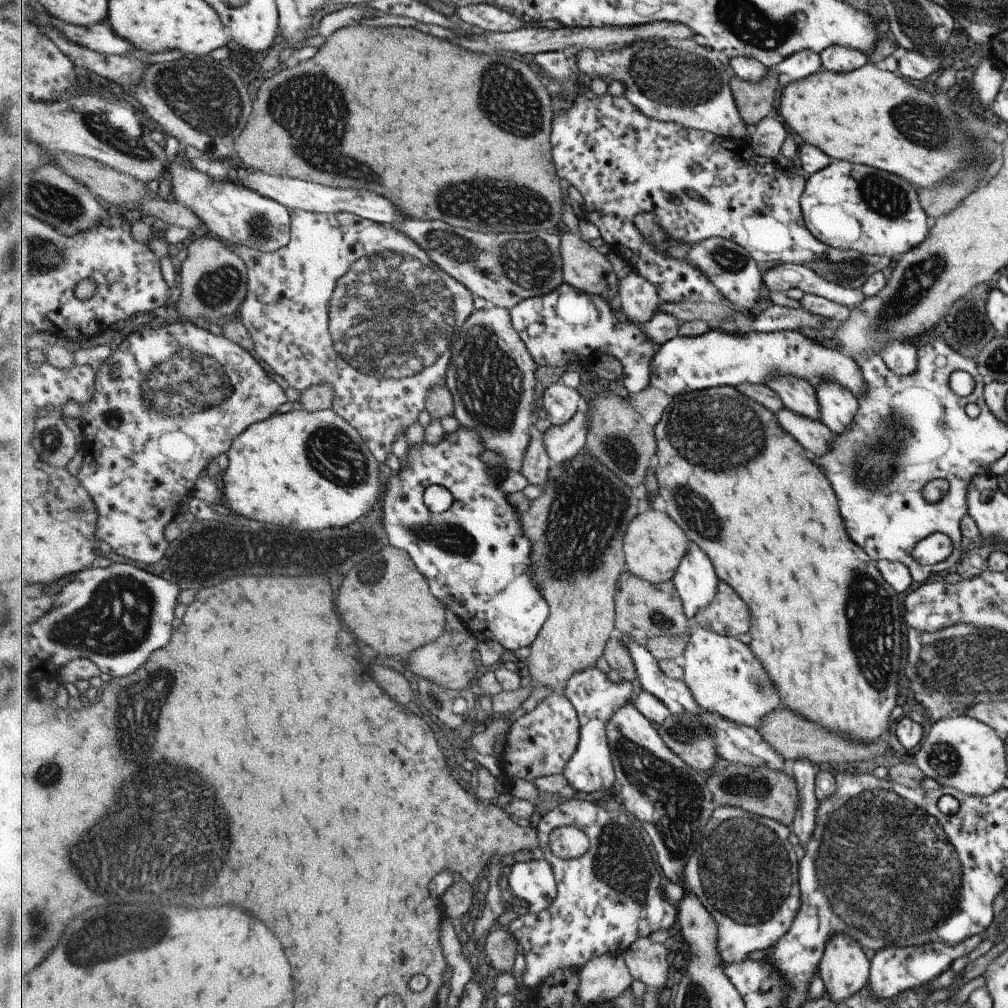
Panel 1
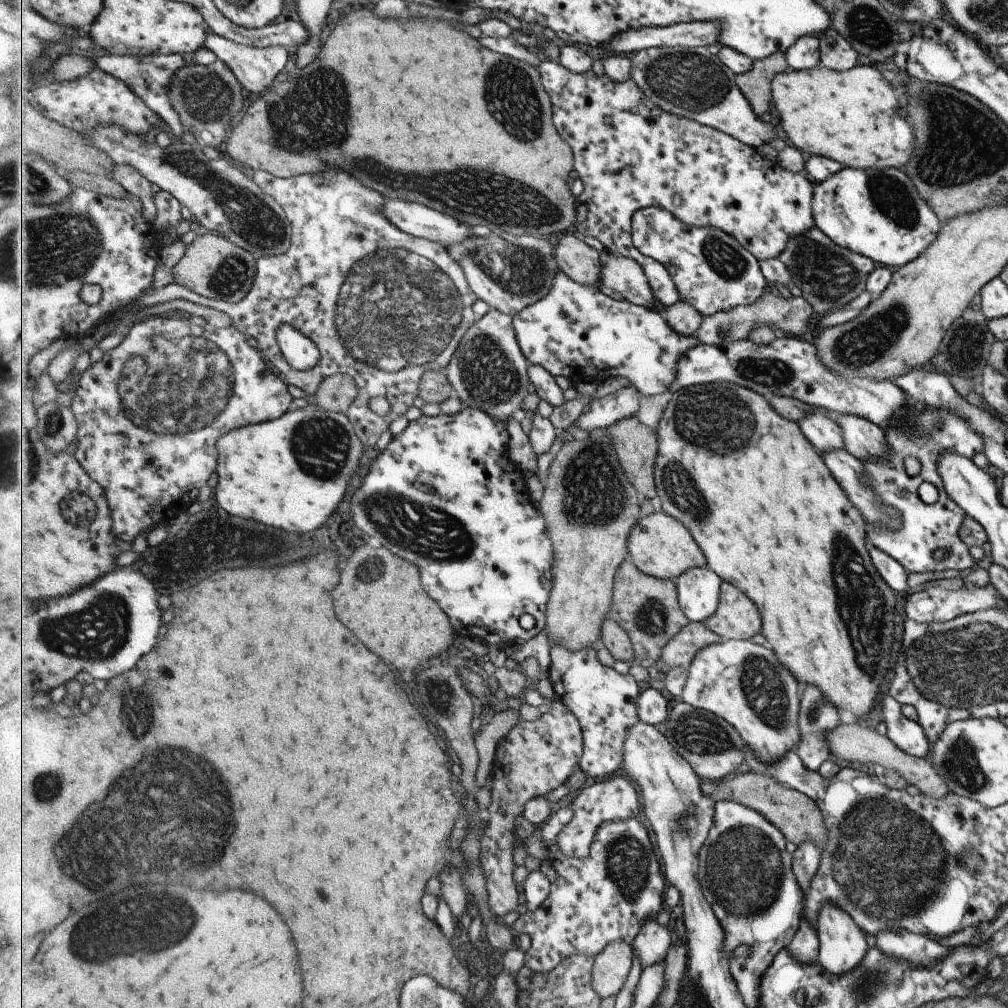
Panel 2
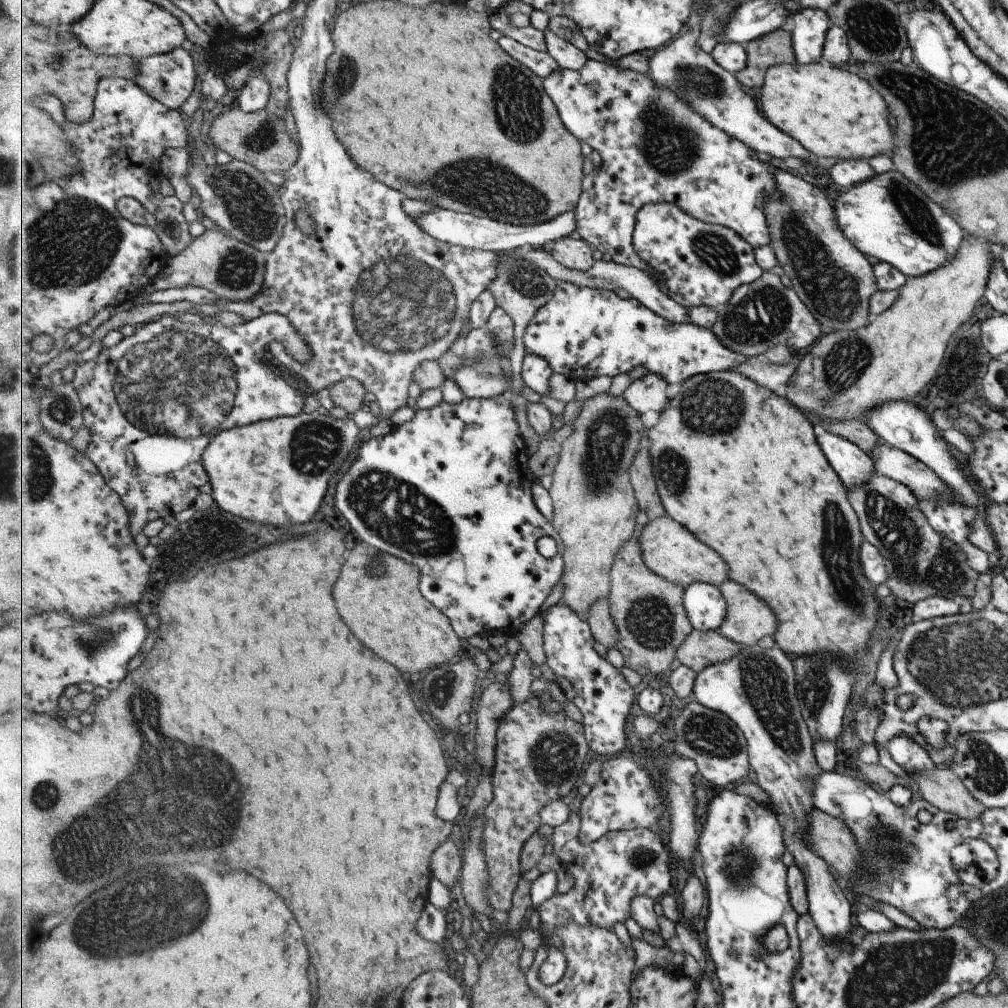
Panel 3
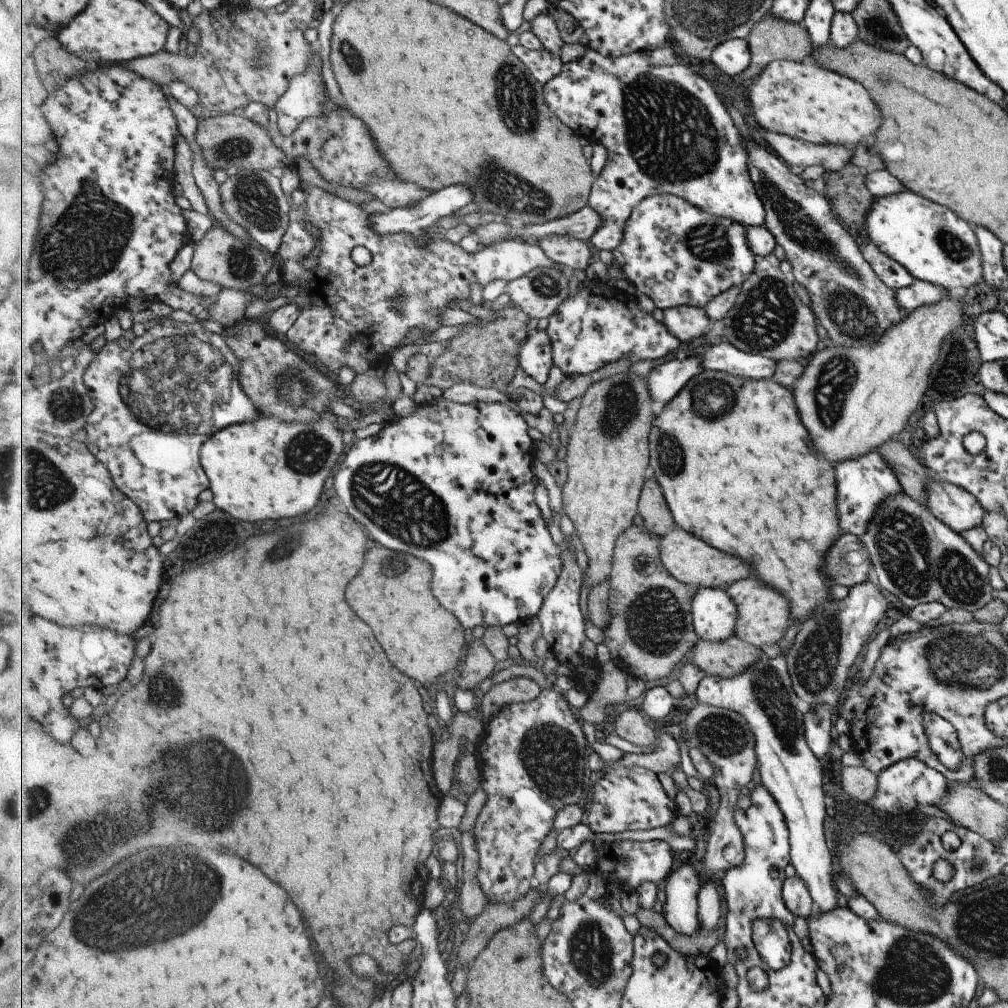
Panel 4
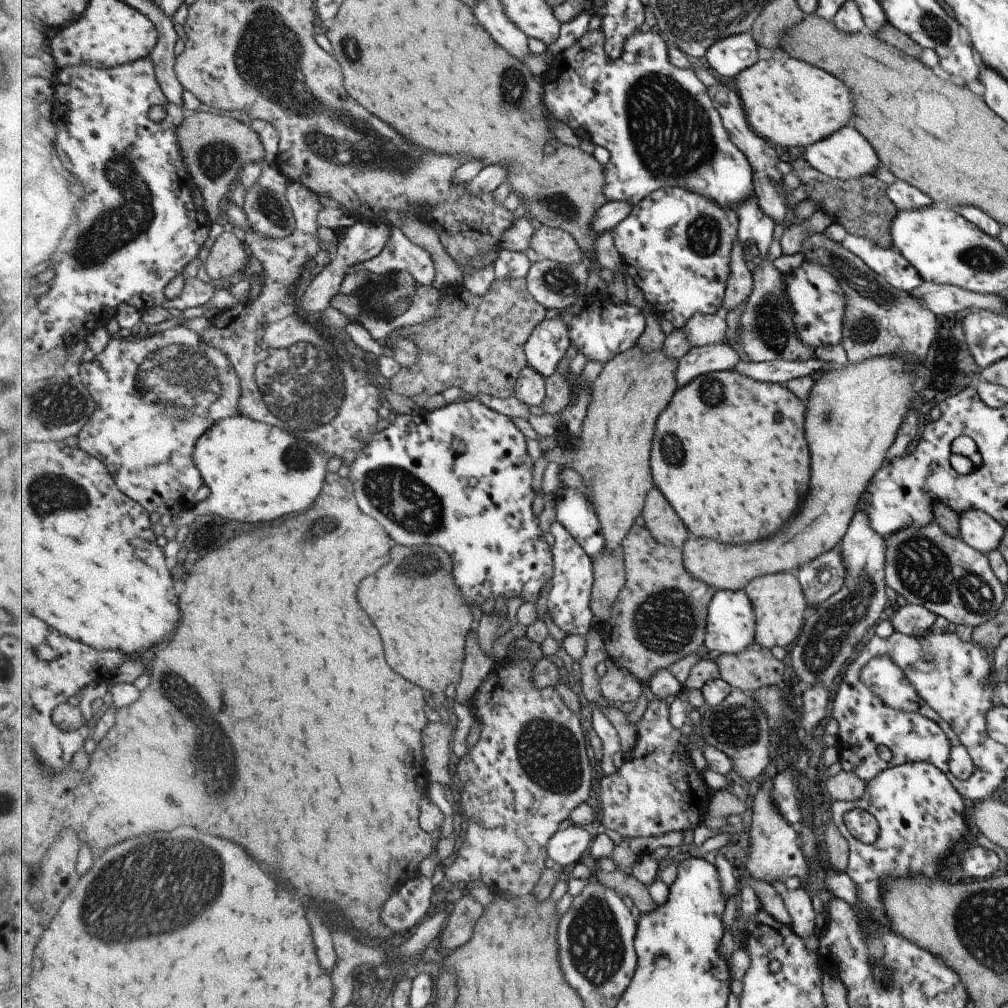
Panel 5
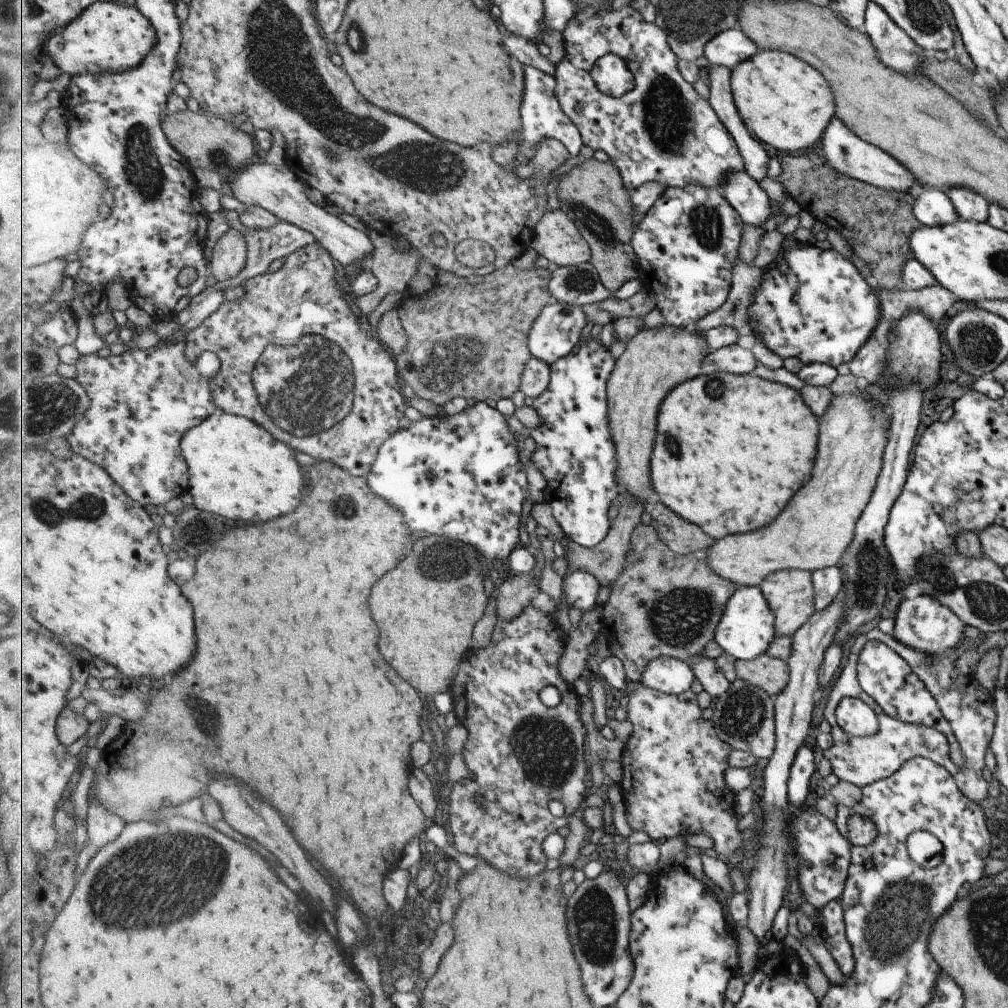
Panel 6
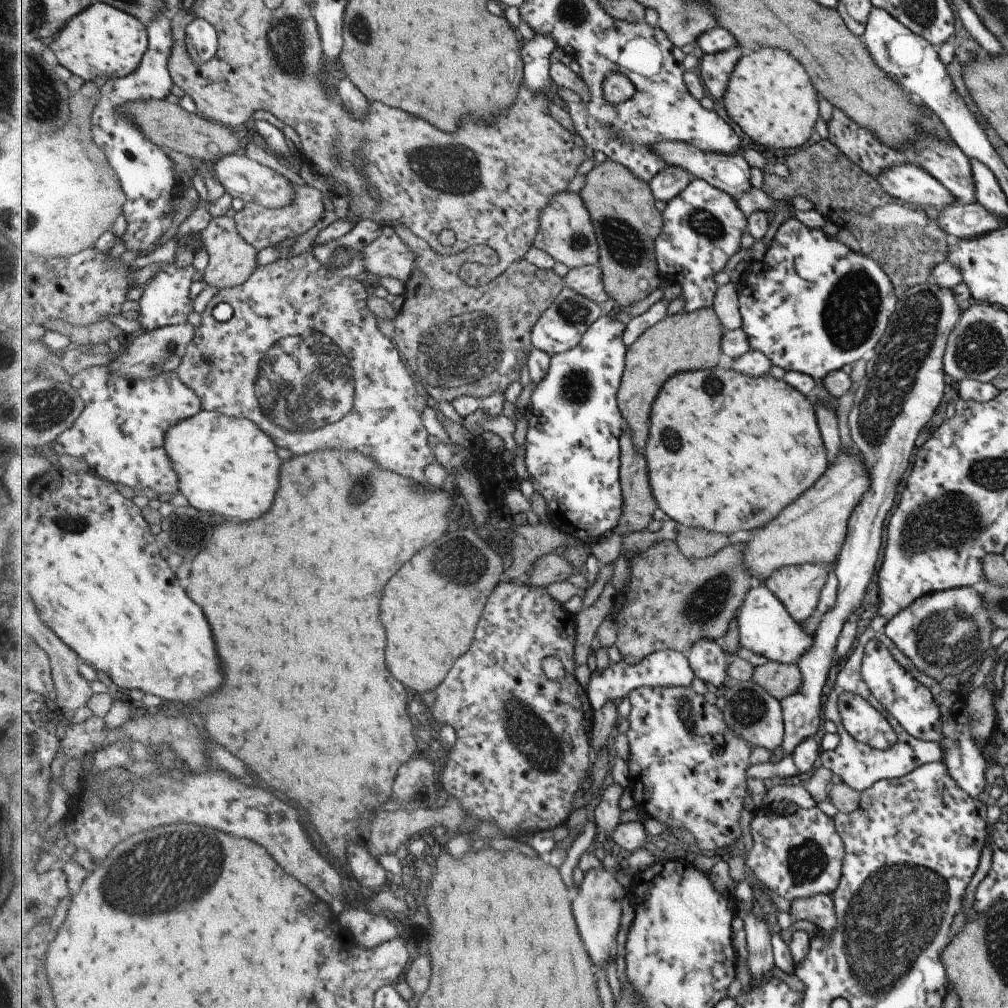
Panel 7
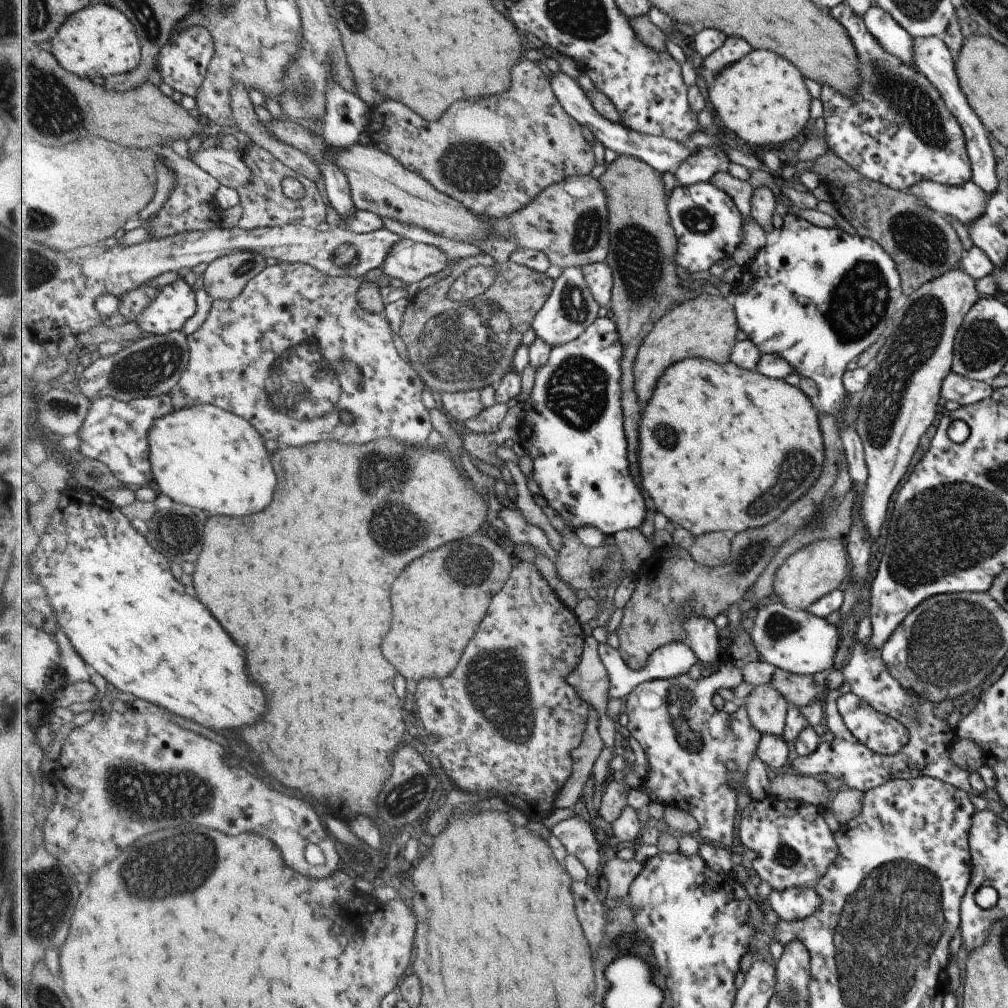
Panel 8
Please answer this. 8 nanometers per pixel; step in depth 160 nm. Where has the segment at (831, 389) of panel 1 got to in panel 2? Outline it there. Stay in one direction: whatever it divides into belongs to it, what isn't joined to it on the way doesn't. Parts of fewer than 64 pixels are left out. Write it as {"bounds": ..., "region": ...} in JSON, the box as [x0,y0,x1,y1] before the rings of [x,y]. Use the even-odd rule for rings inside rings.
{"bounds":[833,415,890,461],"region":[[[833,415],[840,428],[844,449],[860,461],[875,461],[890,454],[884,432],[872,422],[855,415]]]}

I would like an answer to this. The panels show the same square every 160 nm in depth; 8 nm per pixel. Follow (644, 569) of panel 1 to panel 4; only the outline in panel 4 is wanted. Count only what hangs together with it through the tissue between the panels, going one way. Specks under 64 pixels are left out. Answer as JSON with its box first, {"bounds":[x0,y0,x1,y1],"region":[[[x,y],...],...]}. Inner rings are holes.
{"bounds":[661,525,753,589],"region":[[[678,525],[661,537],[661,560],[665,568],[679,582],[691,586],[728,589],[729,586],[735,585],[735,582],[741,581],[741,578],[753,576],[753,566],[749,562],[743,562],[737,556],[725,554]]]}

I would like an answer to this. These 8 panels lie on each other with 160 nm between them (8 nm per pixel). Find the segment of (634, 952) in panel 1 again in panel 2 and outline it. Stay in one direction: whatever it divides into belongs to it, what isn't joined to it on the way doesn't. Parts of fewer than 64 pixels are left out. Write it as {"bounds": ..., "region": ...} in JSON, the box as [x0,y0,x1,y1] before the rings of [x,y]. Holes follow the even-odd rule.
{"bounds":[633,919,674,968],"region":[[[655,919],[645,921],[633,944],[639,956],[641,968],[657,963],[665,964],[674,943],[669,928],[661,926]]]}

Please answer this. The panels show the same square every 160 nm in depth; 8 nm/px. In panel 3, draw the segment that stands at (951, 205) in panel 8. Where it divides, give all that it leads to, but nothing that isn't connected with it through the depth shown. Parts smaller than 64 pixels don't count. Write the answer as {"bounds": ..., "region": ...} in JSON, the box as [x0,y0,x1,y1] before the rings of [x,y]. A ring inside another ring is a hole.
{"bounds":[649,12,810,162],"region":[[[691,12],[689,20],[686,25],[689,31],[682,36],[675,38],[669,44],[665,45],[660,50],[651,53],[650,58],[650,72],[649,76],[658,84],[658,87],[667,87],[674,90],[680,97],[687,99],[702,115],[705,115],[715,126],[721,127],[726,130],[730,135],[746,143],[755,152],[766,152],[771,157],[787,158],[787,156],[794,156],[800,158],[803,162],[806,161],[810,152],[802,146],[799,141],[793,137],[785,134],[779,130],[775,123],[766,117],[762,109],[757,108],[757,101],[743,90],[737,74],[732,73],[730,70],[723,68],[717,61],[712,53],[707,53],[699,44],[699,22],[695,26],[695,22],[691,22],[691,18],[695,18],[695,12]]]}

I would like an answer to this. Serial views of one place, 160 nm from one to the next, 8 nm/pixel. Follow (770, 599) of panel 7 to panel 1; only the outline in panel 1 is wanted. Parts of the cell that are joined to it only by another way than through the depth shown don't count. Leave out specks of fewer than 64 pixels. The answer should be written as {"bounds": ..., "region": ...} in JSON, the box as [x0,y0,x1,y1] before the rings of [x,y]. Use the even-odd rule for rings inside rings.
{"bounds":[672,542,720,620],"region":[[[690,542],[690,550],[672,578],[682,598],[685,614],[695,620],[718,596],[720,578],[714,562],[699,545]]]}

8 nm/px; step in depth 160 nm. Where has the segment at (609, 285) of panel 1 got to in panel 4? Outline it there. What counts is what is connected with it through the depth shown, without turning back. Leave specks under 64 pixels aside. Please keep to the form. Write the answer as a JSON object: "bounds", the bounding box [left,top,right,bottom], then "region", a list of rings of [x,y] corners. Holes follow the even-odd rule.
{"bounds":[537,234,594,270],"region":[[[553,234],[549,238],[543,238],[537,242],[547,256],[557,262],[561,267],[567,270],[587,270],[587,266],[592,263],[594,255],[591,254],[591,248],[573,236],[561,236]]]}

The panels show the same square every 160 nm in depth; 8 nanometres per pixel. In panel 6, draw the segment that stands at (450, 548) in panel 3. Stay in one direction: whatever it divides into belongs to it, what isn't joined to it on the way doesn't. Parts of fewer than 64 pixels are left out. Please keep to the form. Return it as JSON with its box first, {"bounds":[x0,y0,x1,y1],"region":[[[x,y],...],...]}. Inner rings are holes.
{"bounds":[367,401,531,576],"region":[[[478,401],[456,415],[425,417],[388,438],[367,478],[381,498],[404,512],[412,533],[449,536],[451,540],[472,544],[482,554],[482,559],[490,560],[494,576],[501,567],[500,561],[507,560],[519,544],[521,512],[525,508],[523,502],[531,496],[523,469],[524,457],[519,437],[511,432],[507,417],[497,407]]]}

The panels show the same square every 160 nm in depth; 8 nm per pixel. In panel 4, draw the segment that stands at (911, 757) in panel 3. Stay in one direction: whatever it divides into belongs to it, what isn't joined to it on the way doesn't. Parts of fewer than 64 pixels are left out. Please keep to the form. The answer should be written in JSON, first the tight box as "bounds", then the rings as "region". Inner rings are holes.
{"bounds":[861,712,961,816],"region":[[[929,712],[922,713],[921,726],[927,744],[939,763],[946,770],[957,770],[961,766],[961,748],[953,726],[941,716]],[[905,758],[904,760],[895,762],[895,764],[884,769],[877,775],[877,788],[875,794],[873,794],[873,798],[869,800],[868,804],[861,805],[868,805],[869,808],[875,810],[875,814],[879,814],[879,816],[897,816],[897,814],[911,813],[911,810],[914,810],[917,804],[931,804],[936,806],[937,802],[945,796],[945,790],[947,790],[948,787],[949,784],[939,772],[933,770],[933,768],[929,768],[927,764],[923,764],[923,762],[917,760],[917,758]]]}

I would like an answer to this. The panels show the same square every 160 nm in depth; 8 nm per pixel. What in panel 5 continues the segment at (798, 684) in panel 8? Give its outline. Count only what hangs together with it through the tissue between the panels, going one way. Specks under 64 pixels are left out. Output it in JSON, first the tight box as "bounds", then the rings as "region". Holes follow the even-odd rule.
{"bounds":[716,644,787,692],"region":[[[753,644],[739,654],[720,654],[716,659],[721,679],[733,689],[745,692],[777,686],[787,679],[786,663],[773,656],[773,652]]]}

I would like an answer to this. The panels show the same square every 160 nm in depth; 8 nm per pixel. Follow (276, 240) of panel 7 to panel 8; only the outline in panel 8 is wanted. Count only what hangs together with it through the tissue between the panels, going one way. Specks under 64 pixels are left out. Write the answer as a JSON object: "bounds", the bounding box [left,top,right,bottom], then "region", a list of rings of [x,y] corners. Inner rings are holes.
{"bounds":[236,142,329,230],"region":[[[253,142],[252,147],[244,152],[245,164],[252,170],[252,177],[246,185],[240,186],[236,192],[239,194],[239,202],[244,206],[239,227],[245,230],[253,230],[263,227],[282,227],[285,225],[307,225],[319,228],[323,222],[327,222],[327,207],[329,201],[324,194],[322,186],[315,181],[300,175],[295,169],[287,166],[279,160],[271,151]],[[293,177],[303,184],[306,194],[302,199],[290,200],[283,194],[281,182],[285,178]]]}

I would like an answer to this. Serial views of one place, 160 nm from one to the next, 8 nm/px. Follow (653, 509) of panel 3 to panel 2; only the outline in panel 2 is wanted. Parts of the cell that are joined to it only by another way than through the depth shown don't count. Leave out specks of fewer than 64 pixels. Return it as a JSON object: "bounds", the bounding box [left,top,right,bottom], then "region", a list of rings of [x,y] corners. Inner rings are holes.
{"bounds":[608,415,660,501],"region":[[[638,415],[610,425],[608,429],[610,430],[609,435],[614,438],[613,446],[618,450],[622,467],[626,475],[631,478],[631,482],[635,482],[635,488],[639,490],[641,497],[658,501],[655,474],[656,460],[660,448],[658,432],[649,425],[643,424]]]}

